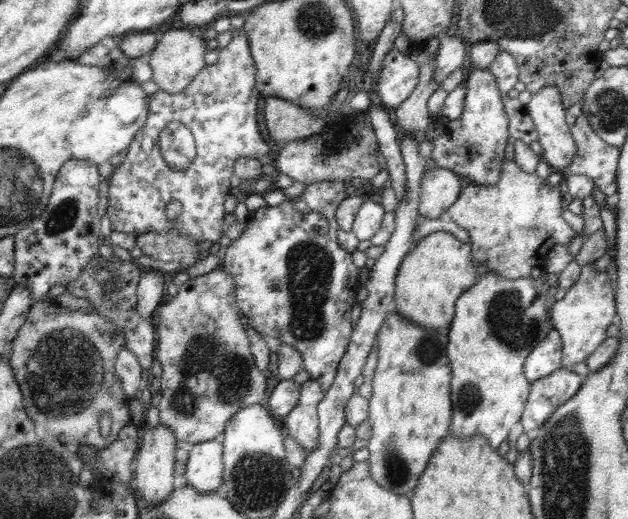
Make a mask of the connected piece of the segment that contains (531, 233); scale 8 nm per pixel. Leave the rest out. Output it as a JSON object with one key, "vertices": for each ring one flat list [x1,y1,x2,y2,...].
{"vertices":[[508,152,495,186,464,187,458,201,446,211,452,220,470,234,476,266,483,265,500,278,512,280,531,277,534,268,545,272,547,254,557,244,568,245,576,232,561,217,562,186,553,187,536,173,523,172]]}

